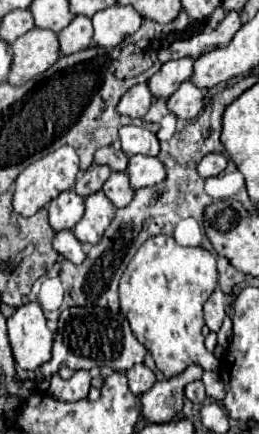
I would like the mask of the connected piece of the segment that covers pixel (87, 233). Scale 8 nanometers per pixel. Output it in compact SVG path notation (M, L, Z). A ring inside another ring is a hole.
M101 190L87 196L85 198L85 214L73 228L77 240L97 244L99 238L105 234L107 226L113 222L115 210L117 208L113 206L113 202Z

